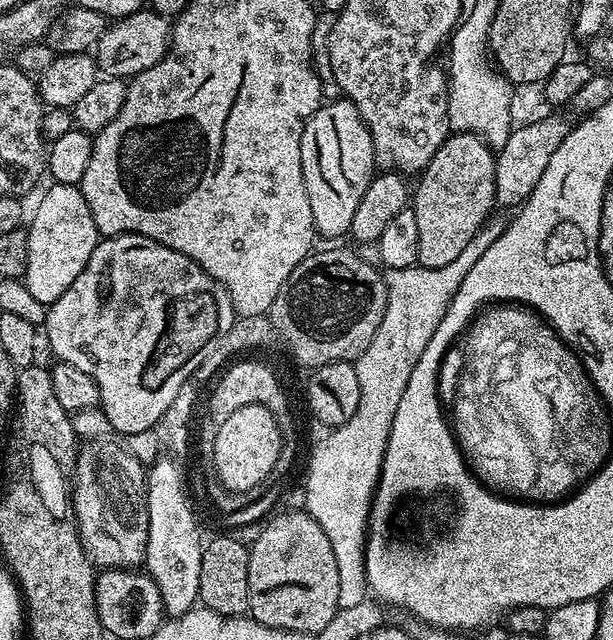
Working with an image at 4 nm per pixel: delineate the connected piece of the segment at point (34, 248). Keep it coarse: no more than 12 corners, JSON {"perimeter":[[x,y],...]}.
{"perimeter":[[48,185],[25,281],[50,304],[101,240],[78,186]]}

